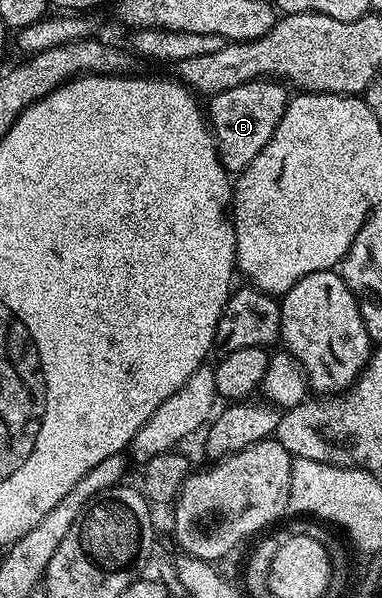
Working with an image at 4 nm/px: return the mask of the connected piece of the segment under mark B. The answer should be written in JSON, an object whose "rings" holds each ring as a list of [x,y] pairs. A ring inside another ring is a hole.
{"rings":[[[270,77],[252,79],[243,85],[235,85],[235,89],[227,89],[208,100],[207,118],[213,140],[217,143],[217,152],[226,171],[230,173],[245,171],[247,165],[251,165],[251,161],[259,157],[263,145],[271,141],[290,98],[290,88],[284,82]]]}

